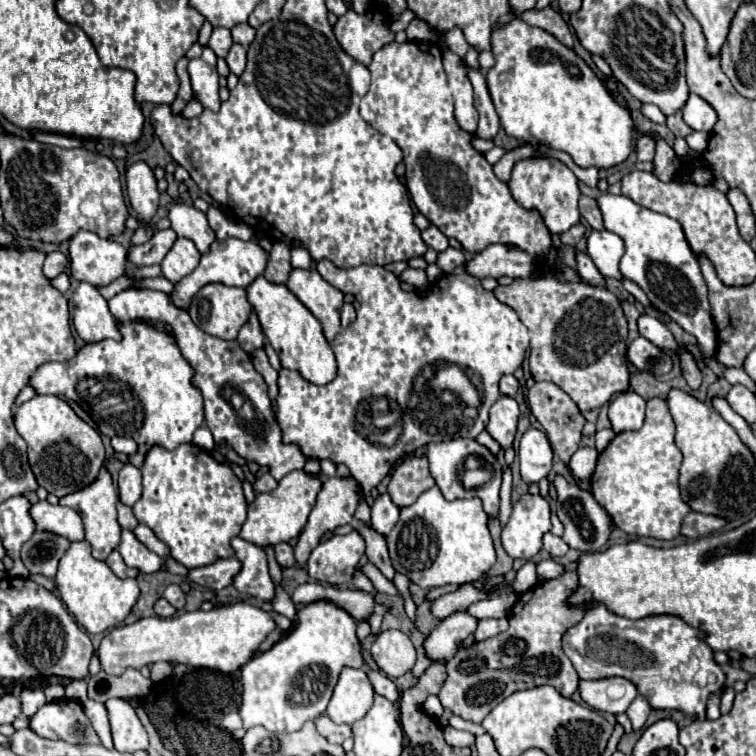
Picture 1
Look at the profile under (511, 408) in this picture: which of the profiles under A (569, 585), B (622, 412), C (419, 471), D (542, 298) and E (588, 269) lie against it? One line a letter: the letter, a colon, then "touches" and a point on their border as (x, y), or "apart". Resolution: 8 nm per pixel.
A: apart
B: apart
C: apart
D: apart
E: apart

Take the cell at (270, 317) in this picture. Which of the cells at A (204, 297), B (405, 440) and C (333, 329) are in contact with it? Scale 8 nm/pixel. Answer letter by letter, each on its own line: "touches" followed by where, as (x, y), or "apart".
A: touches (248, 300)
B: touches (314, 382)
C: touches (309, 312)

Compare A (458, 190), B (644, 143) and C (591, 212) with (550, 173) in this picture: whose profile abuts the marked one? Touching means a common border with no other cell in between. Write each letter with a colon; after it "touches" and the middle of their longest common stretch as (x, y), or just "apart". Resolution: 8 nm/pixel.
A: touches (529, 209)
B: apart
C: touches (578, 206)

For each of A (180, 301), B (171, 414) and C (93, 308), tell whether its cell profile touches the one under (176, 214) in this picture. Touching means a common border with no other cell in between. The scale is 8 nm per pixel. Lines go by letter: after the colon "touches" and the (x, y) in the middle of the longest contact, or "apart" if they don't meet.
A: touches (209, 247)
B: apart
C: apart

